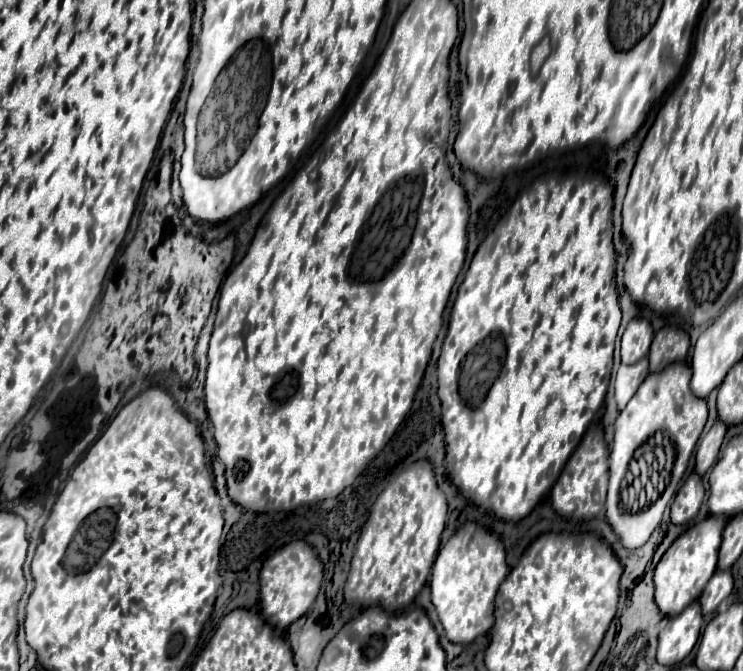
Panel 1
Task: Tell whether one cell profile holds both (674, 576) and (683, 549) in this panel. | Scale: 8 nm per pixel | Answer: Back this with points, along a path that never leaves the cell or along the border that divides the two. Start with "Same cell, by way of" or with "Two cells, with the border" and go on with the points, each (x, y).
Same cell, by way of (678, 563)

